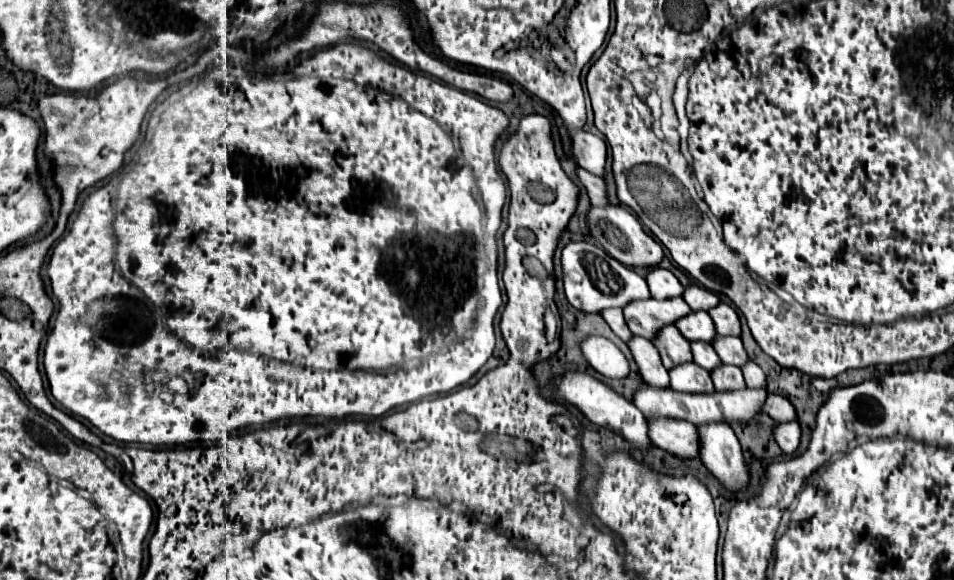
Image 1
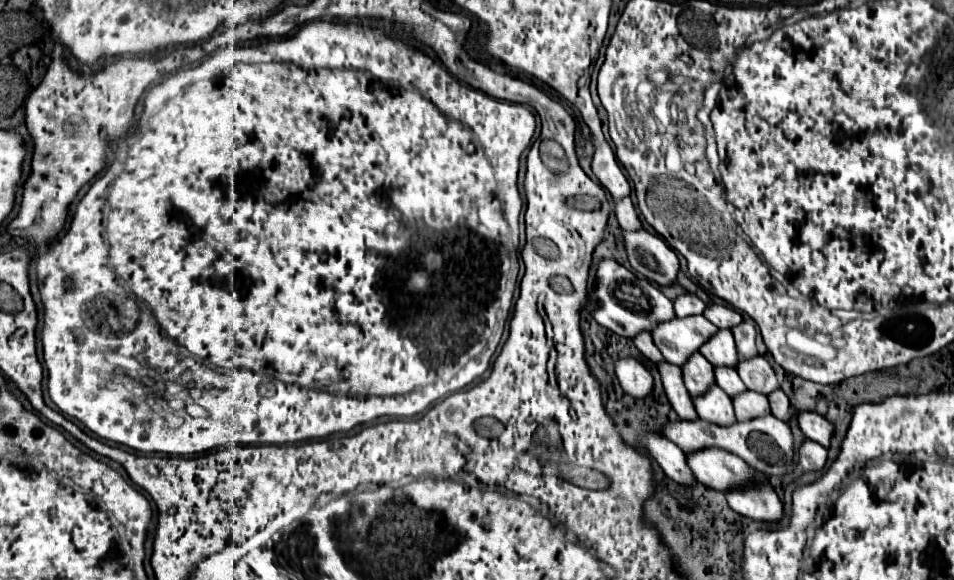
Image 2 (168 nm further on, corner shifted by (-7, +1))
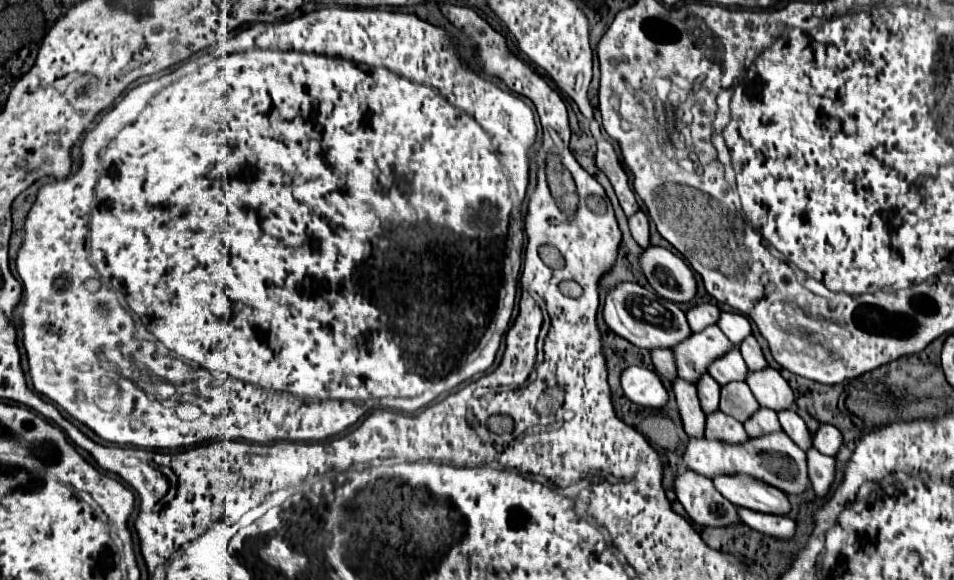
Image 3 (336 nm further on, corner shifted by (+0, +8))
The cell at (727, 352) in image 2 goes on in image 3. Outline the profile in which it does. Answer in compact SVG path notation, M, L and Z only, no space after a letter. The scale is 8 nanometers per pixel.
M734 345L726 355L718 357L716 361L712 361L710 367L708 367L708 373L720 385L726 385L730 381L744 381L746 371L748 371L748 367L746 367L746 363L744 363L744 359L740 355L738 345Z

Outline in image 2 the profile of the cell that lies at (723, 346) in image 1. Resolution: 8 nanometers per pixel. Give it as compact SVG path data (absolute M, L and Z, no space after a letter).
M755 356L751 360L743 360L737 366L737 372L749 390L757 390L759 394L769 396L773 390L781 388L779 378L771 364L763 356Z

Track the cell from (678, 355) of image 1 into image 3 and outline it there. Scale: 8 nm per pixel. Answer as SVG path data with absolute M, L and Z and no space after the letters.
M710 373L700 375L700 379L696 381L696 391L698 391L698 399L700 399L700 405L702 405L704 413L718 409L720 385L710 377Z

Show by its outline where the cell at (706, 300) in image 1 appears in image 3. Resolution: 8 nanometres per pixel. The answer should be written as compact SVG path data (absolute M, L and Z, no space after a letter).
M722 311L720 319L718 319L718 327L722 329L722 333L732 341L732 343L740 343L746 335L750 335L750 321L740 315L740 313L732 313L732 311Z

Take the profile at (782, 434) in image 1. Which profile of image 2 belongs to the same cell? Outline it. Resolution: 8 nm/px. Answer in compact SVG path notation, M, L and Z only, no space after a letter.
M805 440L799 448L799 464L803 466L805 472L817 472L823 470L827 462L827 450L811 440Z

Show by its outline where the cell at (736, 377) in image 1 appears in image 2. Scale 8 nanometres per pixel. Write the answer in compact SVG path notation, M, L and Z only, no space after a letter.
M751 390L735 396L733 406L739 422L747 422L749 418L761 418L761 414L771 414L769 400L763 394L757 394Z

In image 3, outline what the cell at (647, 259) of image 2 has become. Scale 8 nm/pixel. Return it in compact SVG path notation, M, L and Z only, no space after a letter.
M650 245L642 249L638 257L640 269L648 283L658 295L676 303L688 303L694 299L696 281L690 267L682 257L674 255L670 249Z

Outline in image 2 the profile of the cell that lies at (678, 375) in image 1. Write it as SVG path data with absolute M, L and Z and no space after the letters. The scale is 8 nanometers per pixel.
M713 386L707 394L695 398L693 404L697 408L699 418L707 420L707 422L713 422L715 426L717 424L731 426L733 422L737 422L737 418L733 414L731 398L719 386Z

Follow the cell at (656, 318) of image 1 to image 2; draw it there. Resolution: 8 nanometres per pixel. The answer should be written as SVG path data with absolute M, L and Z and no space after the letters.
M705 316L675 318L661 322L653 330L653 342L665 356L669 364L681 366L689 354L699 352L699 348L717 332L717 328Z

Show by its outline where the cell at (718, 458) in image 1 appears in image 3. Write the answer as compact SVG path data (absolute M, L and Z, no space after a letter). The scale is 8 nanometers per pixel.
M736 507L738 517L750 525L752 529L770 535L770 537L780 537L780 539L790 539L794 535L796 523L788 515L770 515L770 513L760 513L752 511L746 507Z

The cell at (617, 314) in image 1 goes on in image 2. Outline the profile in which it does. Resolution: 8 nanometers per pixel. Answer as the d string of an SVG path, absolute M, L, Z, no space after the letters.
M643 332L643 334L635 336L635 338L633 338L633 342L635 342L635 346L639 348L639 352L641 352L647 360L651 360L653 364L663 362L663 354L661 354L661 352L659 352L659 348L655 346L655 342L653 342L651 334Z

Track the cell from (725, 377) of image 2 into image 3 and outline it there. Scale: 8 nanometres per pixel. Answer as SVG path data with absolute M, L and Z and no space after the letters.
M734 381L734 383L722 385L720 409L726 411L726 415L732 415L734 419L738 419L742 423L742 419L746 419L746 415L750 415L750 411L754 411L754 407L758 407L758 401L754 399L752 391L748 389L748 385L744 381Z

